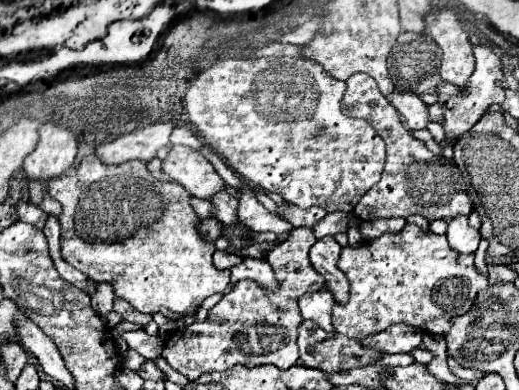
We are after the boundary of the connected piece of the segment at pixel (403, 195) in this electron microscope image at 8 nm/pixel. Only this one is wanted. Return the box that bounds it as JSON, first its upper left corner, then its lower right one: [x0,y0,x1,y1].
[342,73,472,221]

